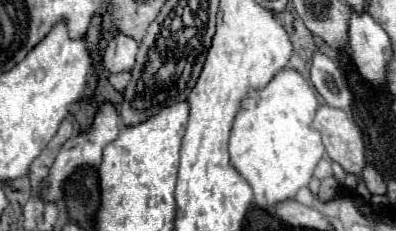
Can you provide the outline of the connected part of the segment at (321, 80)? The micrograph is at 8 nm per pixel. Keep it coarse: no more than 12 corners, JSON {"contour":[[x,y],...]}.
{"contour":[[321,51],[311,83],[327,105],[349,111],[351,93],[339,67]]}

